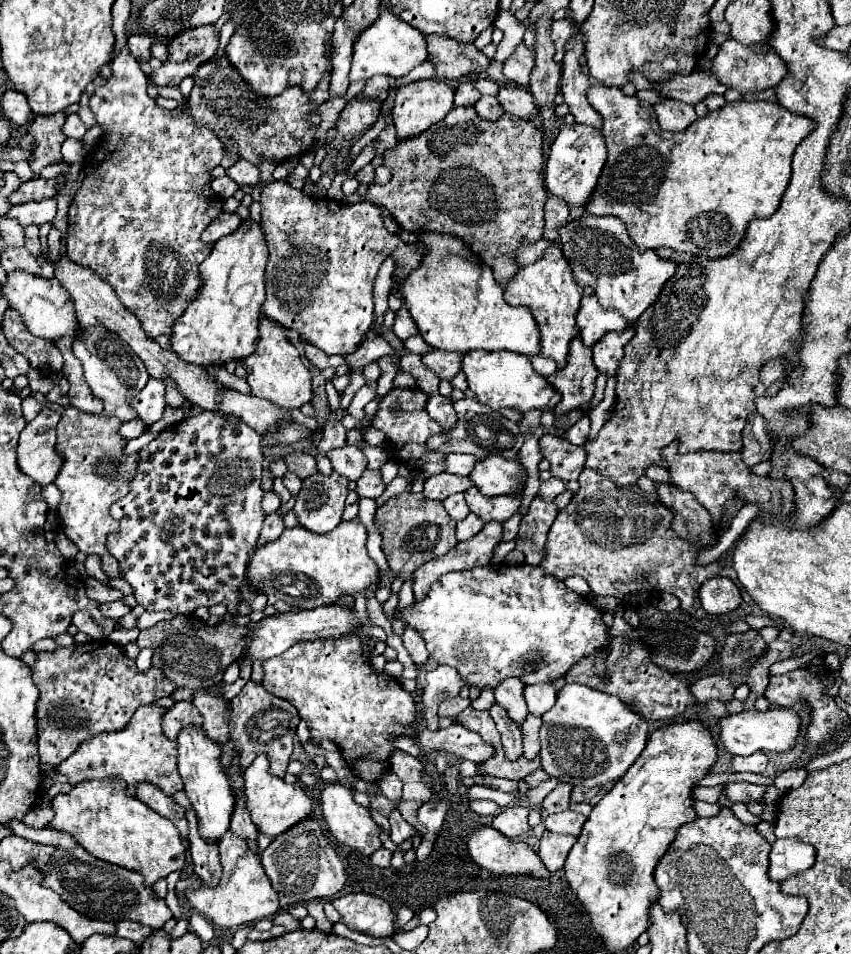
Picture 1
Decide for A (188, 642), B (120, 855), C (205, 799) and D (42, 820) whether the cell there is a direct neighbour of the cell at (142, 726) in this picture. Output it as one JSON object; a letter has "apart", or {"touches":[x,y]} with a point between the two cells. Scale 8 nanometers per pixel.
{"A":"apart","B":{"touches":[107,776]},"C":{"touches":[176,765]},"D":"apart"}

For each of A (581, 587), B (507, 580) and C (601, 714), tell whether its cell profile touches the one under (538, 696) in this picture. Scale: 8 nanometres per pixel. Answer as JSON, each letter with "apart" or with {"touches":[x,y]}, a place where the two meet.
{"A":"apart","B":{"touches":[539,682]},"C":{"touches":[550,707]}}

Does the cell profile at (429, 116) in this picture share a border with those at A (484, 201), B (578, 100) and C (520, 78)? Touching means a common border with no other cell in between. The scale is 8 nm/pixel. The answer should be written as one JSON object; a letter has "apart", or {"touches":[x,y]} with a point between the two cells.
{"A":{"touches":[428,127]},"B":"apart","C":"apart"}

